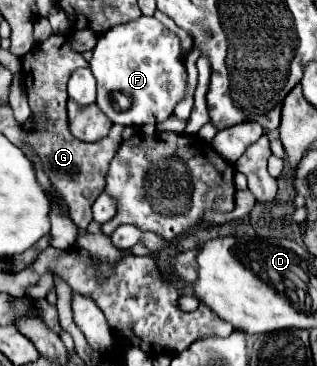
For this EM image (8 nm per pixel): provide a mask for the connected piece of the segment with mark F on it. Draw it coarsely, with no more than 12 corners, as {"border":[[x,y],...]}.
{"border":[[152,16],[98,38],[98,108],[158,124],[186,92],[180,40]]}

